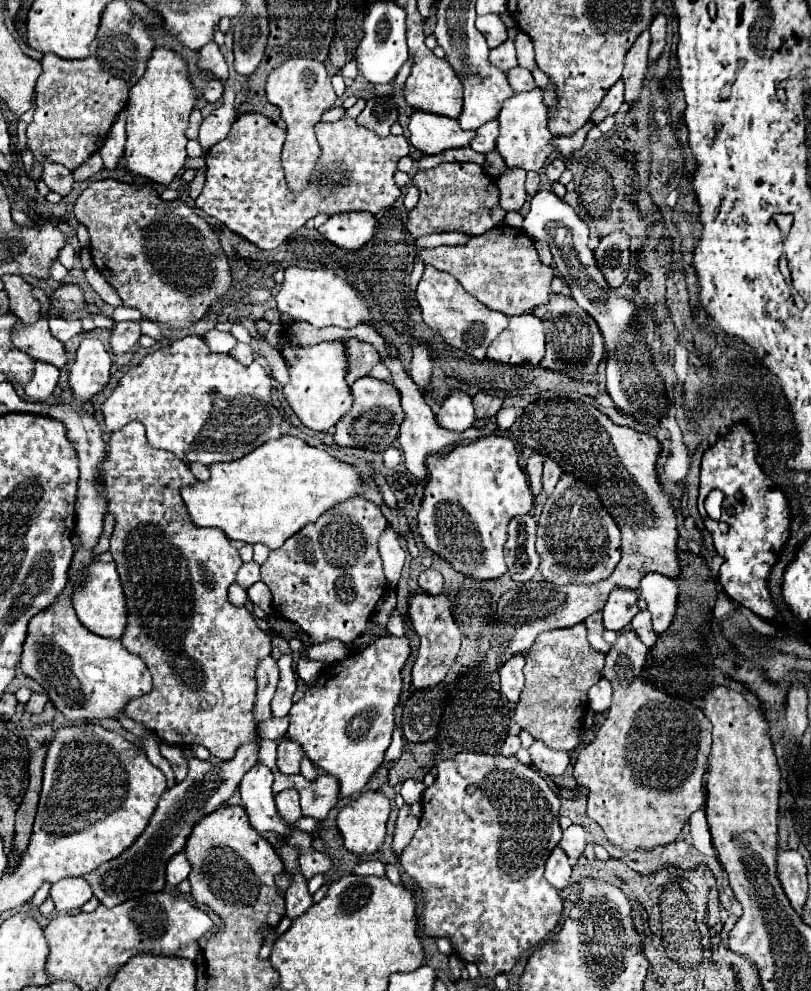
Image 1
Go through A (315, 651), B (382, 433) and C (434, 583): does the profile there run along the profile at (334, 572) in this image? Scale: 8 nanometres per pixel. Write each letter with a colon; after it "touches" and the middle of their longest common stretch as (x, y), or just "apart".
A: touches (331, 640)
B: apart
C: apart

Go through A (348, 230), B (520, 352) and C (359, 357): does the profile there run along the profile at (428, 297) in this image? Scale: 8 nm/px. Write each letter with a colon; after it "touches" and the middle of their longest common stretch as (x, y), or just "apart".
A: apart
B: touches (496, 337)
C: apart

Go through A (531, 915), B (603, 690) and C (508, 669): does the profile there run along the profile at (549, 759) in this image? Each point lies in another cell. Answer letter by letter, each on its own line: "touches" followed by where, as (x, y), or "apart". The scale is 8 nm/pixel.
A: touches (536, 769)
B: apart
C: apart

